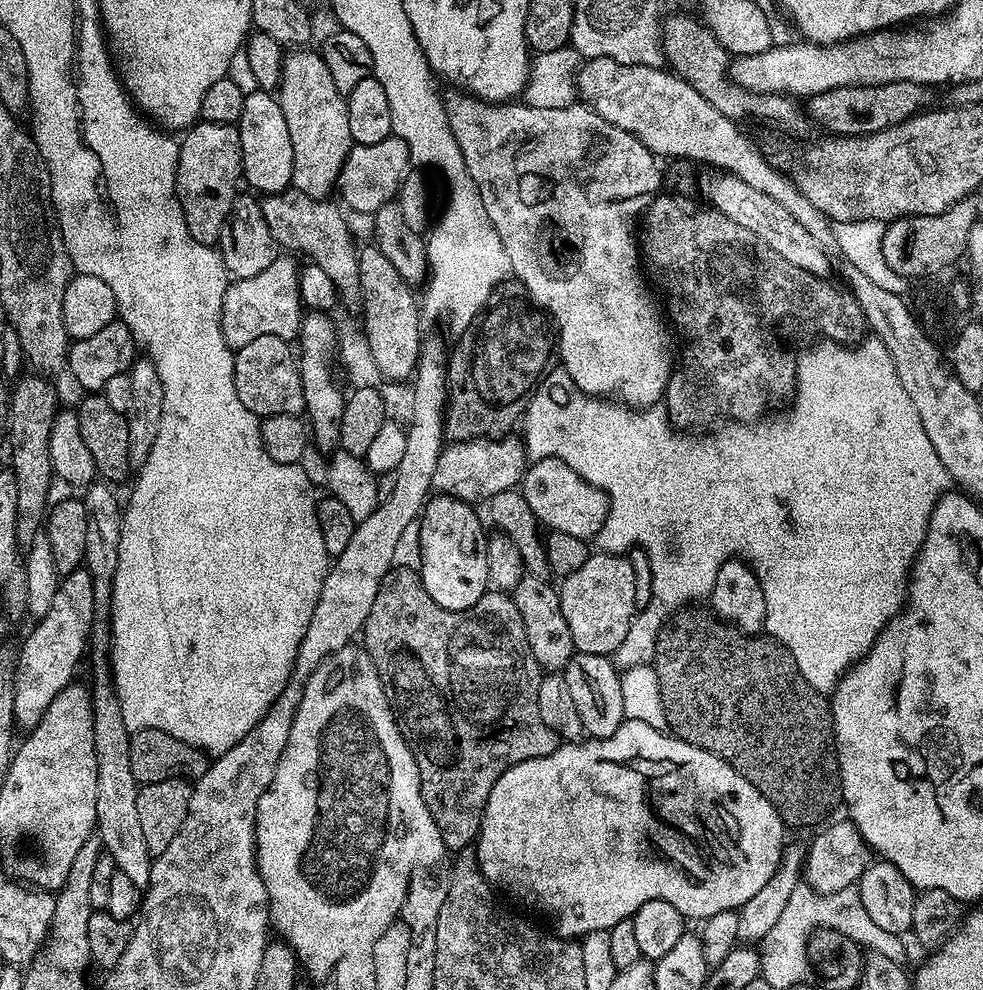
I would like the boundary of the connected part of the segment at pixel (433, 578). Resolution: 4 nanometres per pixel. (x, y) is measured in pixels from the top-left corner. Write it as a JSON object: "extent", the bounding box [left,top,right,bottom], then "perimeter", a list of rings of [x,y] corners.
{"extent":[418,494,490,612],"perimeter":[[[436,494],[418,517],[421,528],[420,580],[426,586],[426,594],[430,594],[438,606],[455,612],[474,606],[474,602],[490,588],[486,570],[488,536],[472,508],[475,507],[469,501],[459,500],[457,496]]]}

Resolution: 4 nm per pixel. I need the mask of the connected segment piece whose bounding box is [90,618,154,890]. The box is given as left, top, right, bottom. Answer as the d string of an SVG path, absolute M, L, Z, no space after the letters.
M100 618L92 621L91 647L100 653L96 656L96 674L90 685L92 717L94 718L94 754L98 758L98 802L96 803L95 831L102 848L116 863L116 871L128 875L134 886L141 890L150 882L150 870L154 859L152 851L146 846L142 826L138 819L138 794L141 785L134 778L130 767L130 730L122 718L120 703L116 698L115 685L110 673L109 649L110 628Z

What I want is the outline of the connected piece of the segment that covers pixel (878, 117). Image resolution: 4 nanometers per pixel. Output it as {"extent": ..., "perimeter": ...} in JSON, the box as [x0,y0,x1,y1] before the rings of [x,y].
{"extent":[806,82,933,136],"perimeter":[[[914,82],[842,86],[807,97],[806,115],[813,125],[821,124],[825,133],[834,136],[869,136],[925,111],[933,103],[932,92],[929,85]]]}

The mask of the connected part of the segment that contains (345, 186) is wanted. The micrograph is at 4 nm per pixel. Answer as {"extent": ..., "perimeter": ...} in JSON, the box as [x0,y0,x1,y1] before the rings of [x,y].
{"extent":[338,135,412,215],"perimeter":[[[390,135],[383,139],[382,142],[370,144],[353,145],[347,160],[344,163],[343,170],[340,172],[338,181],[338,192],[341,192],[345,204],[352,210],[360,214],[375,215],[375,212],[382,206],[395,199],[400,191],[404,180],[411,173],[412,159],[409,154],[409,147],[406,146],[404,139]]]}

